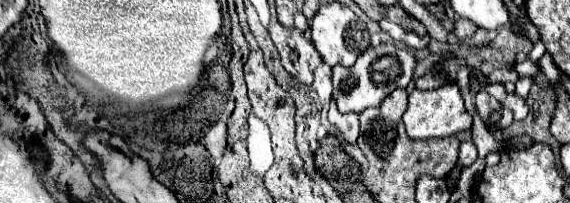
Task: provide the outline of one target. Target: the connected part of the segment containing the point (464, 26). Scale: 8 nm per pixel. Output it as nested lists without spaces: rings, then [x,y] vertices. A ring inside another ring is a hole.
[[[455,19],[455,23],[453,23],[453,35],[457,37],[457,39],[467,39],[467,37],[471,37],[471,35],[475,35],[475,31],[477,31],[479,27],[475,25],[475,23],[471,23],[469,19]]]

